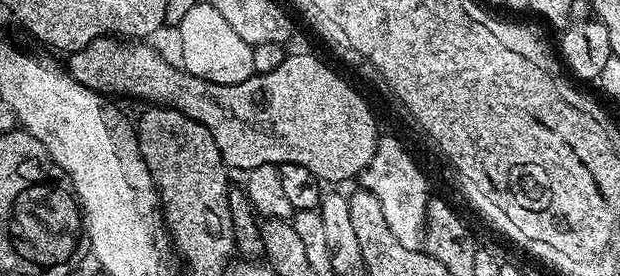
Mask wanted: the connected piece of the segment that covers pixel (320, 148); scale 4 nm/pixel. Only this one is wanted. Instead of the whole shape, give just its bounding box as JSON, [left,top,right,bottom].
[68,36,380,182]

